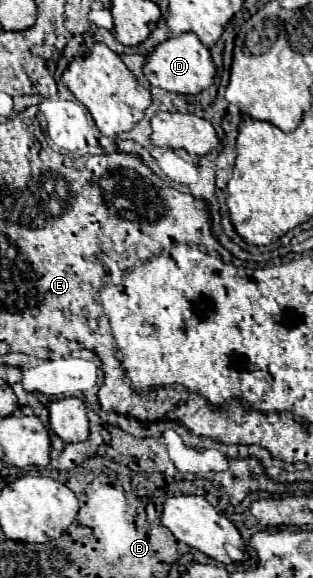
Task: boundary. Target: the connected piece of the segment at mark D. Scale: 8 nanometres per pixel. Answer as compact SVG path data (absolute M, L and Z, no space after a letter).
M182 33L178 37L170 37L154 47L154 51L146 57L142 67L144 77L150 81L152 87L160 87L164 91L174 93L200 93L212 85L216 67L212 63L210 51L200 43L194 33Z

